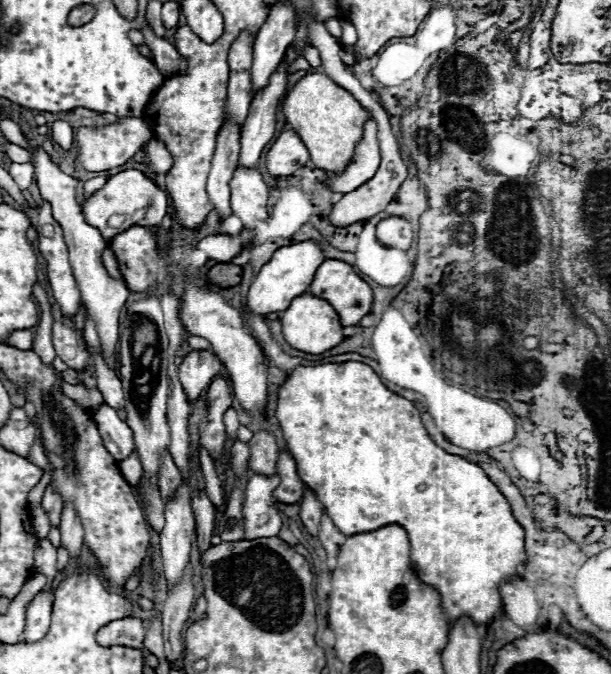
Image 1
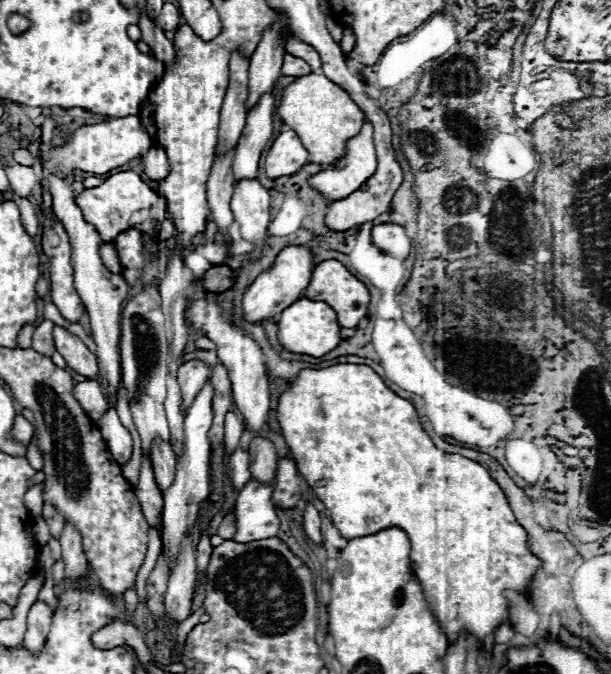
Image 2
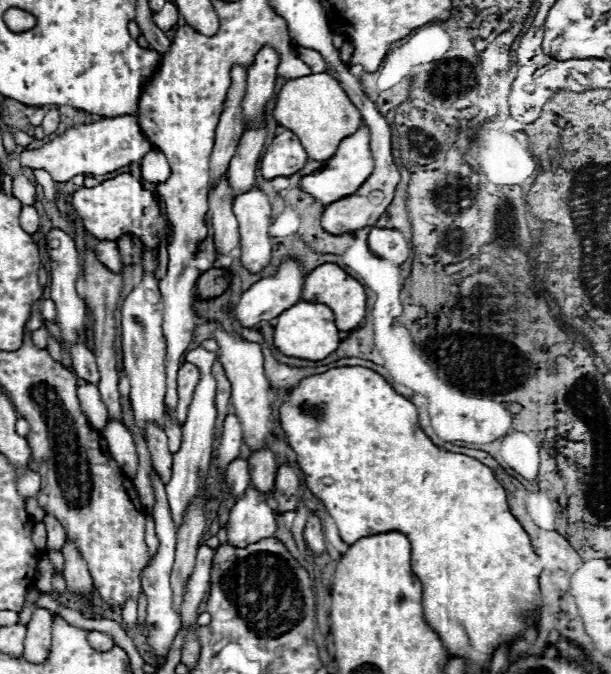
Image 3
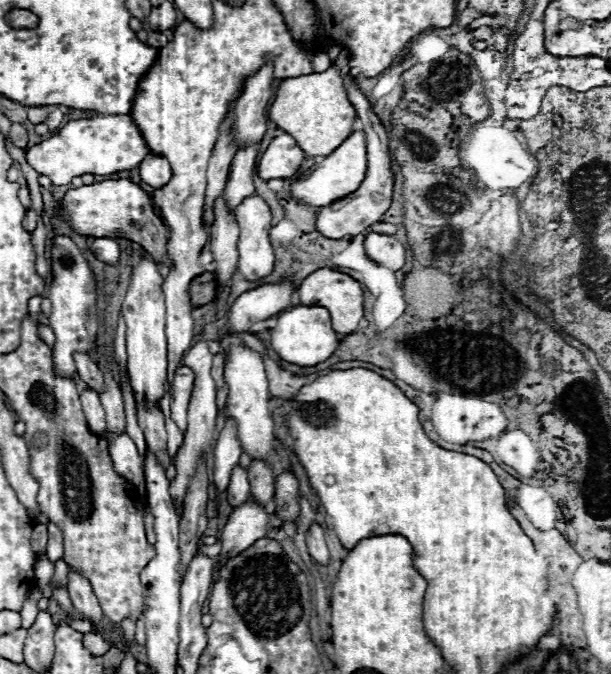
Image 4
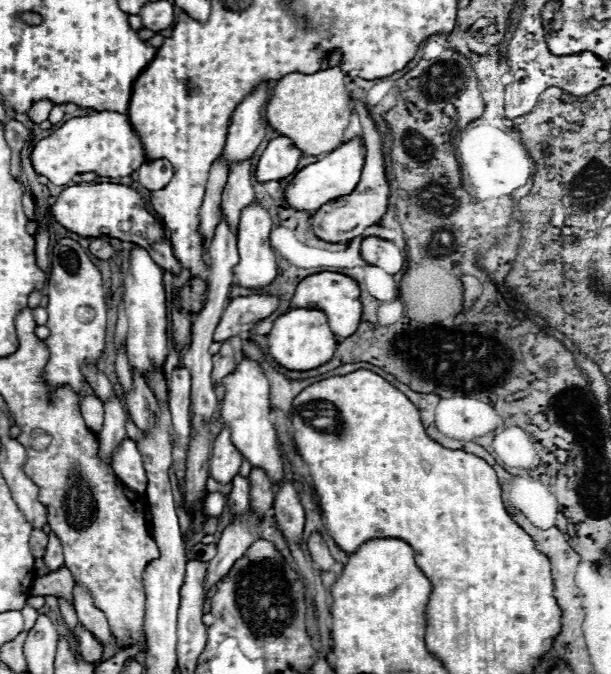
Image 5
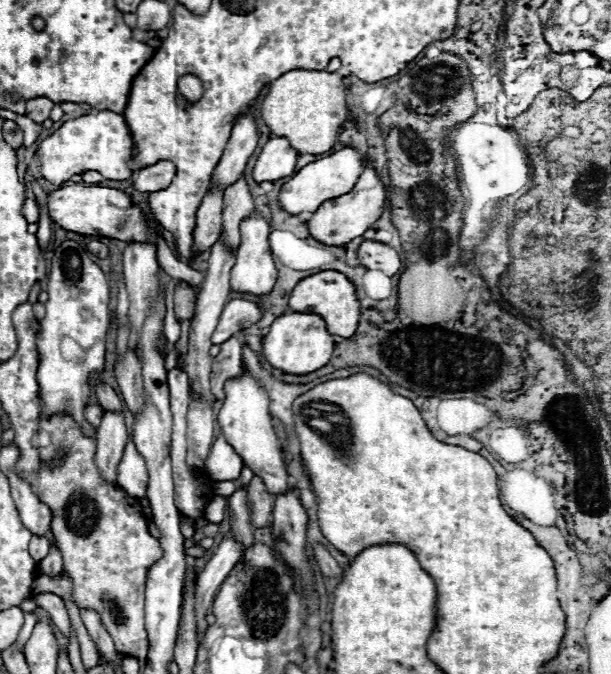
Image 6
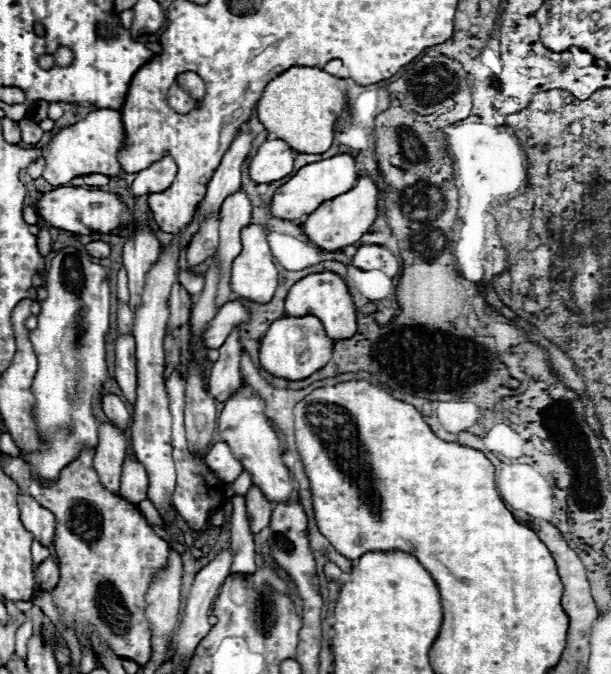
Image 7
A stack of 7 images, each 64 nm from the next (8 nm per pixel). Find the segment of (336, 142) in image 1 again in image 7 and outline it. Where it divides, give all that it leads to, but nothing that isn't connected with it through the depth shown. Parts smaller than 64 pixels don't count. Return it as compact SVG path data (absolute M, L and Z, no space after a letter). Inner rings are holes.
M294 66L268 82L262 98L256 104L258 120L272 138L284 138L296 152L322 154L330 148L334 138L334 122L348 105L341 90L344 78L337 78L314 66Z

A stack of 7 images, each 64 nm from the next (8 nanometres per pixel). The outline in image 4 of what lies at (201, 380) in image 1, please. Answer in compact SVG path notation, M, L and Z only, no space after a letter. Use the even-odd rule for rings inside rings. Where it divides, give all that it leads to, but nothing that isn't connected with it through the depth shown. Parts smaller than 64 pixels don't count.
M180 366L172 380L172 420L186 434L186 412L190 402L190 392L194 384L194 372L186 366Z

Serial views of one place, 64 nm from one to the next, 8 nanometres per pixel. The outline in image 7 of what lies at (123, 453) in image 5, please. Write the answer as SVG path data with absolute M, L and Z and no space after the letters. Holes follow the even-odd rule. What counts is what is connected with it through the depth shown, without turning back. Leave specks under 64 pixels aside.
M130 456L124 462L122 480L120 480L120 496L126 502L140 504L142 500L148 500L148 476L144 466L138 460L132 460Z

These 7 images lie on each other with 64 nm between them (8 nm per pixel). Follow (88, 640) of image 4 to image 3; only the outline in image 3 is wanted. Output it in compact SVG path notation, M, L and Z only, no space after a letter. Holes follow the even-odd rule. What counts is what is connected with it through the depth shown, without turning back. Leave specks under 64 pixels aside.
M90 632L90 634L88 634L88 644L90 644L94 650L104 652L104 650L110 650L110 648L114 646L114 640L108 636L108 646L104 646L104 644L106 644L106 636L104 636L102 632Z

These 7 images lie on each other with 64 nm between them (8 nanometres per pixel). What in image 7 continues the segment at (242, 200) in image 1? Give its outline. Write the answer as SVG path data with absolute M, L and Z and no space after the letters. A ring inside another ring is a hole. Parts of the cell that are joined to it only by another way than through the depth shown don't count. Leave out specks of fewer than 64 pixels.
M248 224L242 230L242 252L238 254L238 258L232 262L232 280L230 286L234 290L236 296L250 300L254 304L266 304L272 300L274 290L278 286L278 270L272 262L272 254L266 242L266 230L264 226L256 226L256 224Z

